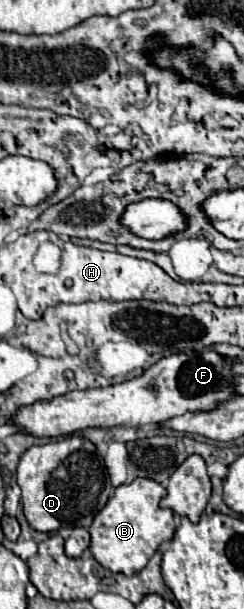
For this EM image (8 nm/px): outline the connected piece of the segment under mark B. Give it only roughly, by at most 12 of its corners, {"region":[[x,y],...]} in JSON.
{"region":[[136,478],[90,526],[88,550],[132,576],[174,536],[166,488]]}

